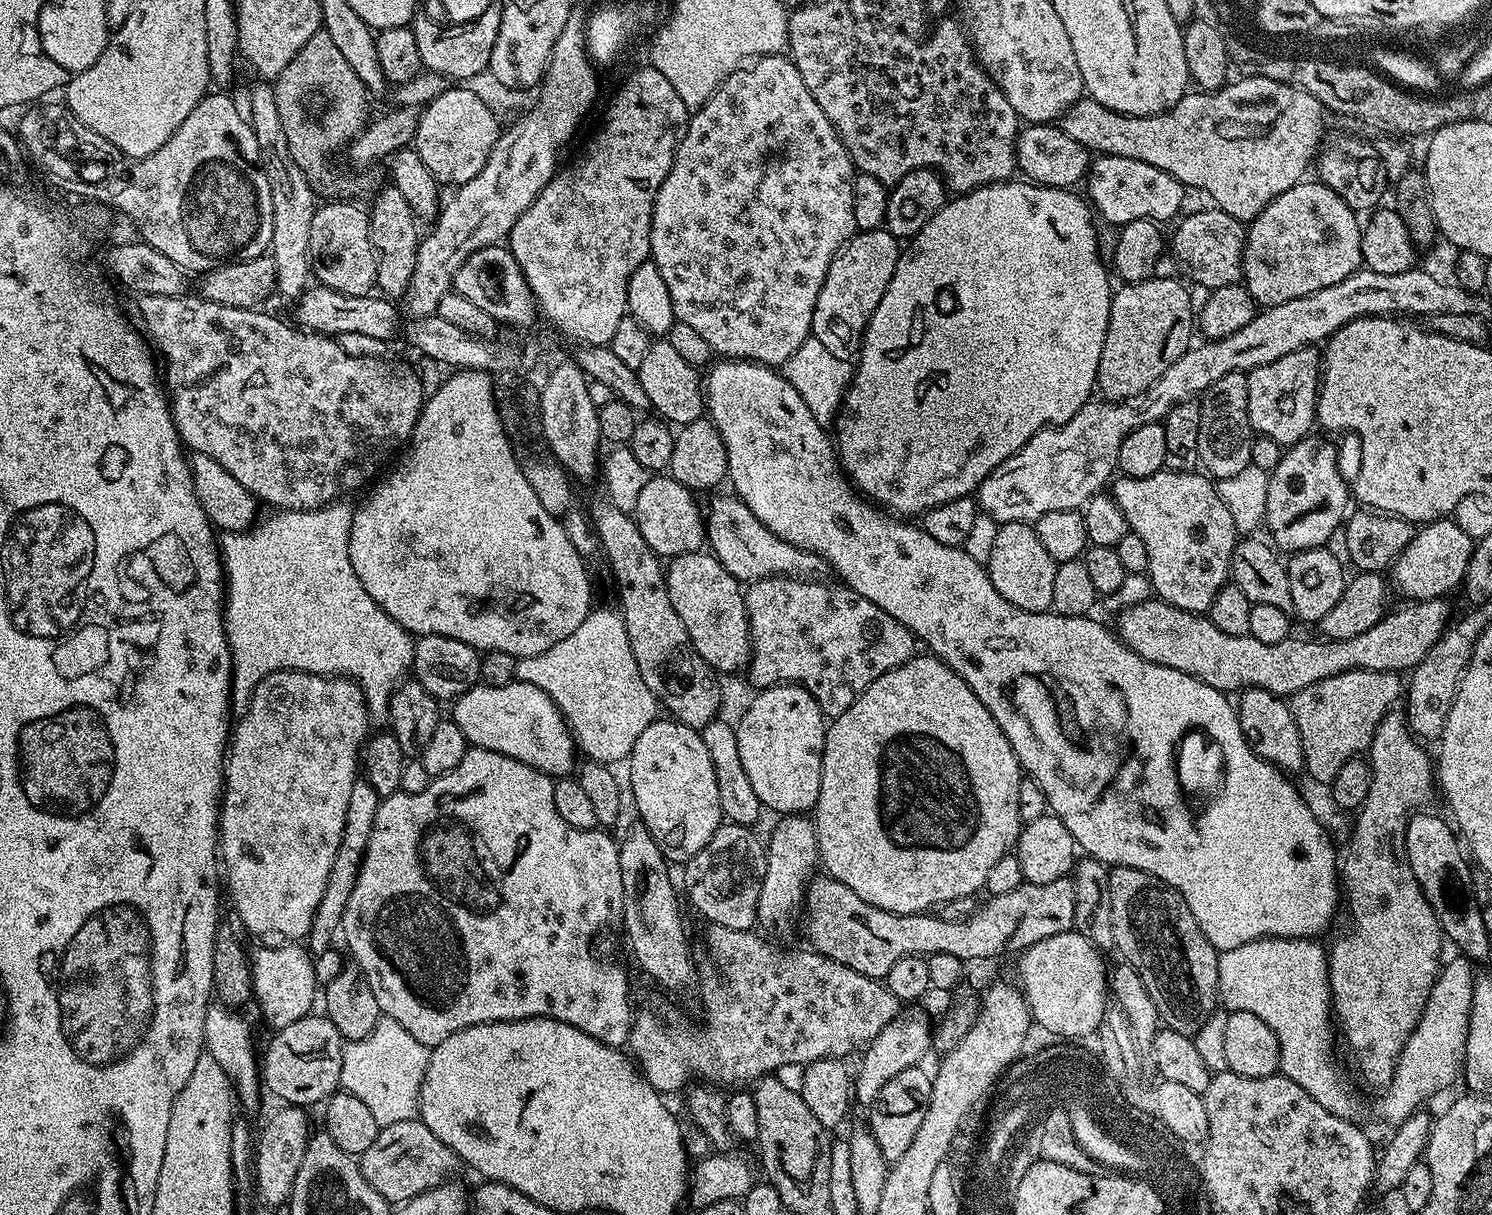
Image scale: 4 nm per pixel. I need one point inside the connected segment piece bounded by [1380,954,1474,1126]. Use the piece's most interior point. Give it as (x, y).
(1435, 1051)

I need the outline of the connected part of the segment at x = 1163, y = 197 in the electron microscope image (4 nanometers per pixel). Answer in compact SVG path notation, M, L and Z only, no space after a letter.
M1097 155L1091 161L1086 175L1086 185L1091 205L1101 216L1115 226L1123 226L1135 219L1148 219L1155 222L1175 221L1181 215L1186 189L1166 170L1150 166L1150 162L1138 162L1138 158L1118 158L1117 156Z

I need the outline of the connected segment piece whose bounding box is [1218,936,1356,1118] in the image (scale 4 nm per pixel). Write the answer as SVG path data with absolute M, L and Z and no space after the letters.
M1265 936L1262 940L1246 942L1234 950L1226 950L1225 952L1219 953L1218 1000L1221 1005L1225 1004L1223 1007L1227 1009L1228 1012L1246 1011L1250 1014L1258 1014L1258 1018L1262 1018L1262 1022L1266 1022L1266 1026L1270 1026L1270 1030L1274 1030L1274 1038L1278 1038L1278 1050L1280 1051L1279 1071L1283 1076L1290 1078L1294 1082L1298 1082L1298 1086L1302 1086L1302 1090L1306 1090L1306 1094L1310 1094L1310 1098L1314 1098L1314 1102L1318 1102L1318 1106L1326 1106L1326 1110L1330 1110L1330 1114L1348 1118L1353 1115L1351 1112L1352 1107L1356 1104L1356 1100L1352 1097L1352 1092L1348 1089L1348 1084L1344 1081L1344 1076L1340 1073L1339 1066L1336 1065L1335 1044L1337 1037L1334 1035L1332 991L1328 985L1328 958L1325 945L1322 946L1320 943L1321 941L1316 938L1299 940L1298 938L1286 938L1285 936Z

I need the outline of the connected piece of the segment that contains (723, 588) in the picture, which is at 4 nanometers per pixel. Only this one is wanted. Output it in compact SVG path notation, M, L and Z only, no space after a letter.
M708 550L671 557L664 577L670 606L674 606L674 614L682 618L688 641L696 647L709 668L717 673L747 669L752 659L752 633L748 630L748 611L741 581L735 580L726 566L722 566L722 562Z

